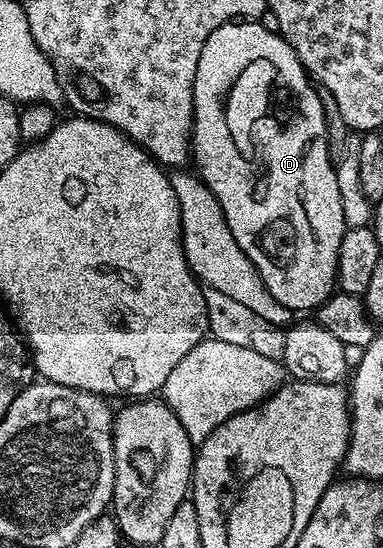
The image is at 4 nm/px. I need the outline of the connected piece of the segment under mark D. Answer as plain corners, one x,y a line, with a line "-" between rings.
236,19
217,27
203,44
201,59
197,63
197,75
193,83
193,123
191,124
191,157
197,170
199,180
213,191
217,203
221,203
221,211
225,215
225,223
229,223
229,231
233,231
233,239
237,239
237,247
249,255
253,267
257,267
257,275
261,275
261,283
281,303
281,307
289,307
293,311
308,309
314,311
321,303
330,299
336,292
337,259
341,251
341,239
347,230
345,223
345,207
341,199
341,189
337,187
335,174
336,162
331,161
331,145
327,142
327,113
323,110
324,98
320,90
313,84
307,68
297,59
293,47
285,38
280,37
274,29
267,29
255,19

